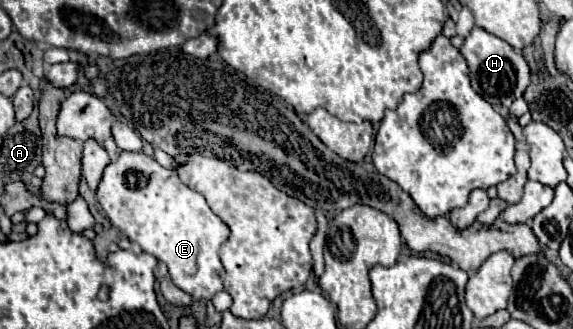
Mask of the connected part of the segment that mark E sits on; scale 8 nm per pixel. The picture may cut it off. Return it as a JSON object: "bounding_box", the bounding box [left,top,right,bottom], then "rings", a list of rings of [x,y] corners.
{"bounding_box":[96,151,230,301],"rings":[[[122,151],[116,161],[106,165],[96,189],[96,203],[124,237],[138,243],[144,253],[168,265],[170,277],[178,289],[190,293],[198,301],[208,301],[222,291],[224,265],[218,251],[230,231],[226,223],[212,213],[206,199],[186,187],[174,171],[162,167],[144,153]]]}

